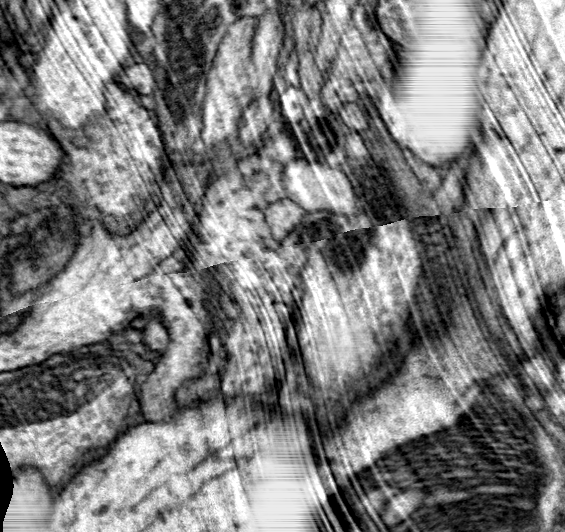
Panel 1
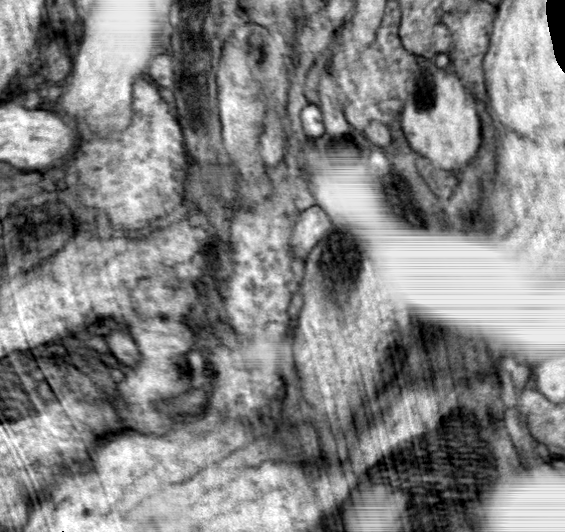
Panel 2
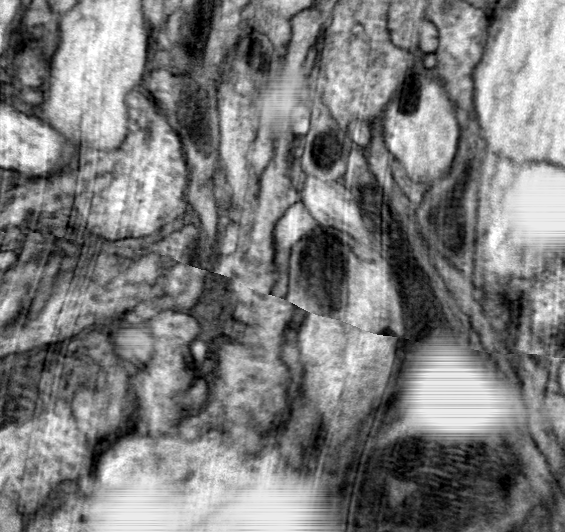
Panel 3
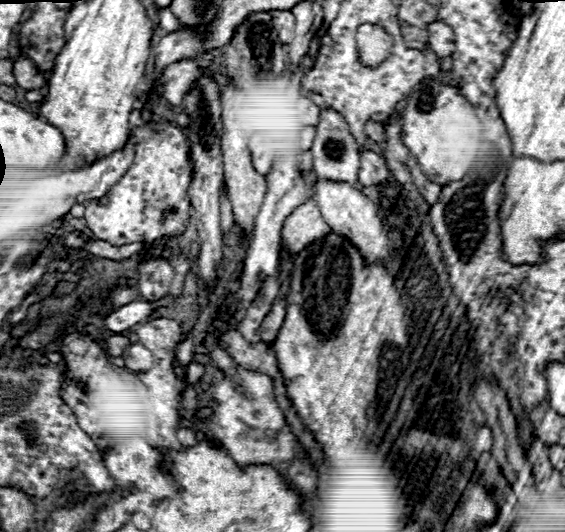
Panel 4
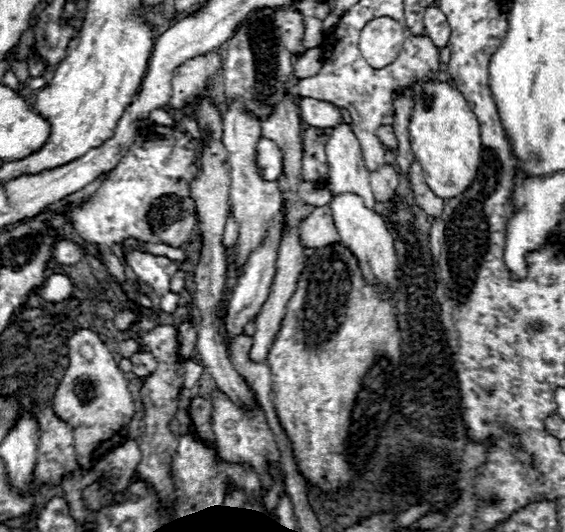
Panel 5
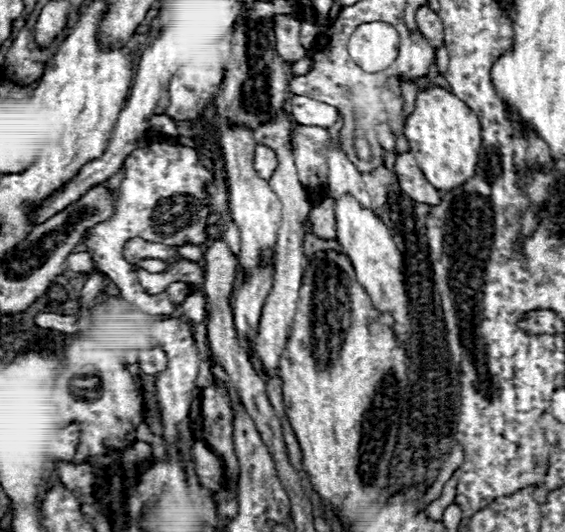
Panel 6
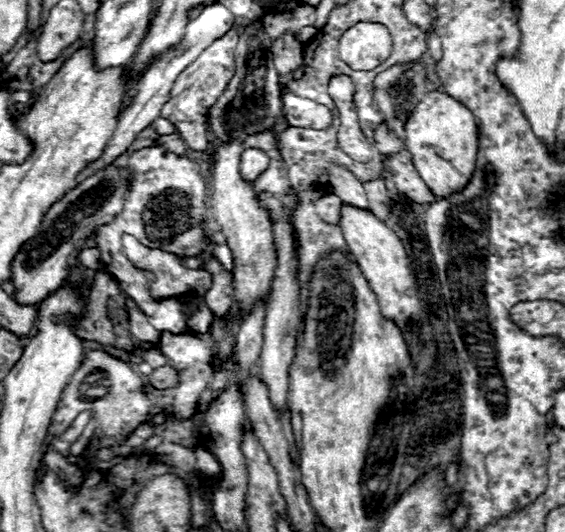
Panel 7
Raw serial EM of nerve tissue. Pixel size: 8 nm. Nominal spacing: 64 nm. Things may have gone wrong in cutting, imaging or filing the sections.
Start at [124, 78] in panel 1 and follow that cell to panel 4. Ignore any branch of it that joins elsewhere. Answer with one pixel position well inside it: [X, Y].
[177, 79]

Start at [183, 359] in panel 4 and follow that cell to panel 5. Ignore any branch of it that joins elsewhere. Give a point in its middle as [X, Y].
[188, 336]

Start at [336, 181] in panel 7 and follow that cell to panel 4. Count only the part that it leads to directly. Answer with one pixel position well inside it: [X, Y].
[335, 152]

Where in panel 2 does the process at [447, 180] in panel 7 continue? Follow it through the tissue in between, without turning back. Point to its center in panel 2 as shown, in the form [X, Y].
[440, 117]

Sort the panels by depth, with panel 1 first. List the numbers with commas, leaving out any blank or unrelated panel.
1, 2, 3, 4, 5, 6, 7

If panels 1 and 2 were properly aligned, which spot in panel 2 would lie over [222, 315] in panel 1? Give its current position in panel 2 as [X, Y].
[205, 334]

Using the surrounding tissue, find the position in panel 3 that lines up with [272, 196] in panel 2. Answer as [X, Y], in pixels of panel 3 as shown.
[259, 195]

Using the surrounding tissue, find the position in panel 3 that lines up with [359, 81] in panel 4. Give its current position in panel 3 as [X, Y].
[351, 84]

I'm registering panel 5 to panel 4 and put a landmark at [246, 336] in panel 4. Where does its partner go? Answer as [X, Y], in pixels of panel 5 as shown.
[242, 338]

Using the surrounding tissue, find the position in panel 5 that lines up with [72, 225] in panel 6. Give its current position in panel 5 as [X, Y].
[65, 212]

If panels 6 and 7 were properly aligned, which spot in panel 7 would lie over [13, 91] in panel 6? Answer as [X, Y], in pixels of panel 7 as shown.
[20, 94]

